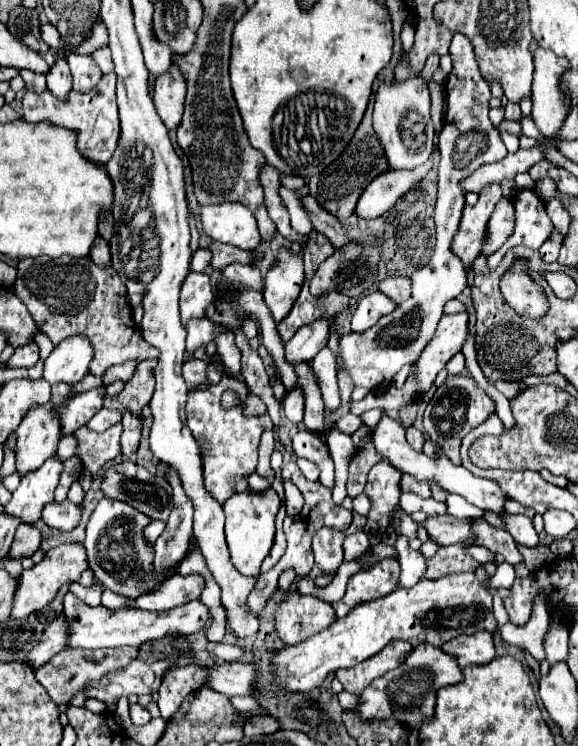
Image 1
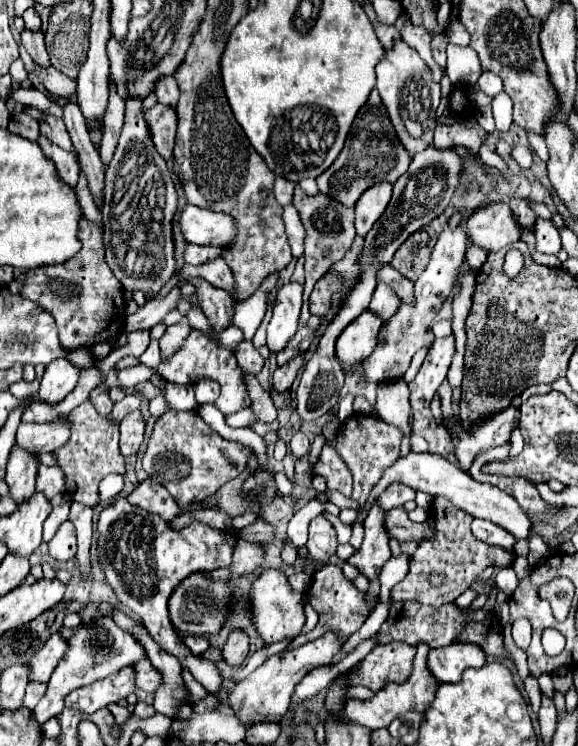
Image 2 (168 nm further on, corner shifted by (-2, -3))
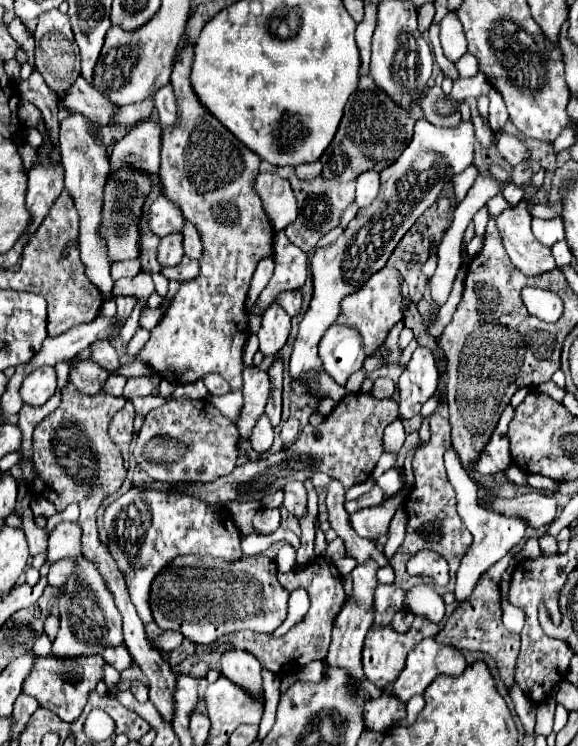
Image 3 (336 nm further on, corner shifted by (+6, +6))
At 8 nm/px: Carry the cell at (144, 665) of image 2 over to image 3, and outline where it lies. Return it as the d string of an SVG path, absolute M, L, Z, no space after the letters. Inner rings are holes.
M108 646L108 650L104 650L104 654L100 654L100 656L106 660L106 664L114 666L118 672L124 672L132 666L132 658L130 658L126 646Z

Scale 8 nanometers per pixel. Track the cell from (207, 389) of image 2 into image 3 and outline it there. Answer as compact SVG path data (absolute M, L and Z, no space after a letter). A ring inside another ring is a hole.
M218 374L204 376L204 382L206 382L206 388L208 388L208 392L212 396L222 396L222 394L228 394L230 392L228 382L224 382L224 378L220 378Z

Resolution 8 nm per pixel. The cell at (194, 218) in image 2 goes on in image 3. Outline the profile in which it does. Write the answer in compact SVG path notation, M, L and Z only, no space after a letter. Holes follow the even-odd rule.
M158 196L148 210L148 226L156 236L164 236L164 234L172 234L172 232L180 232L184 224L184 216L182 210L170 202L166 196Z

